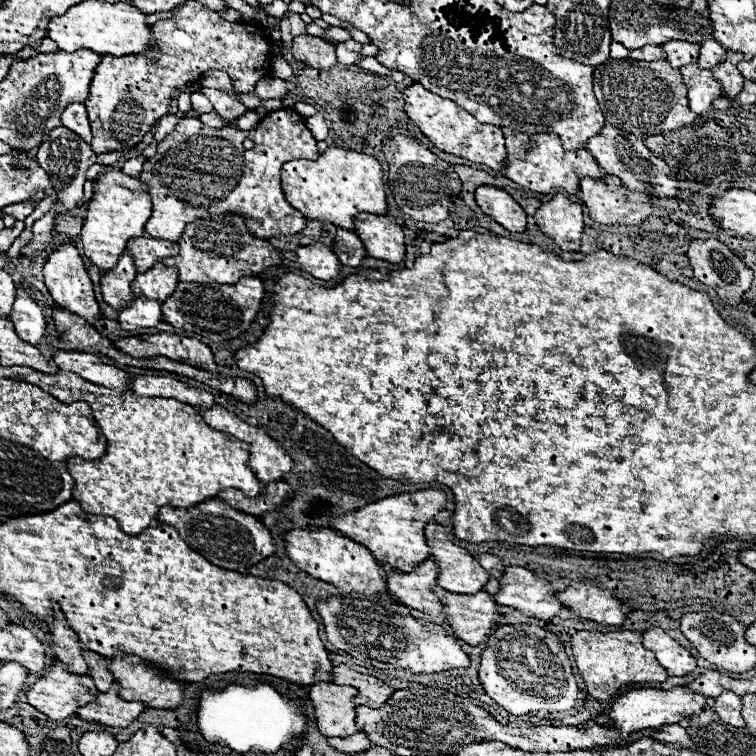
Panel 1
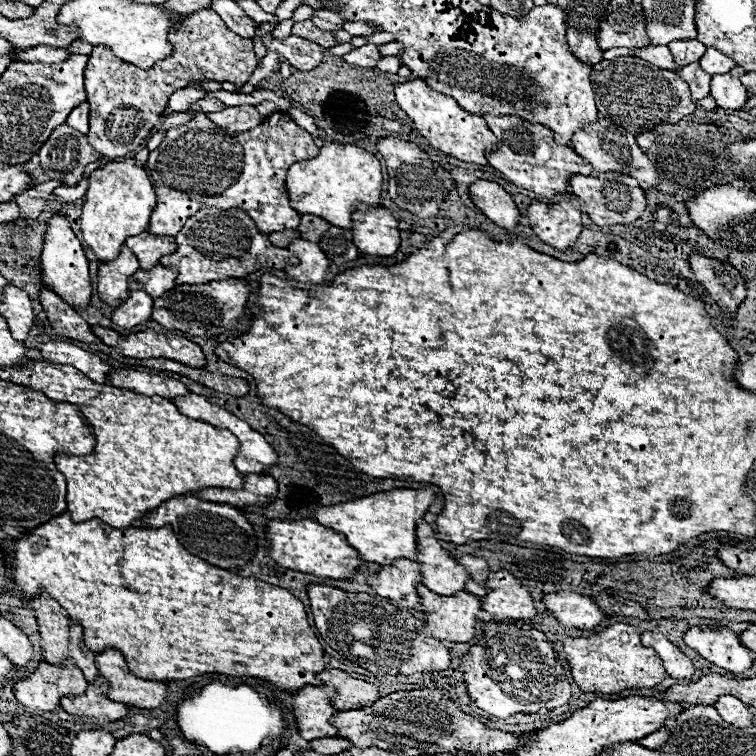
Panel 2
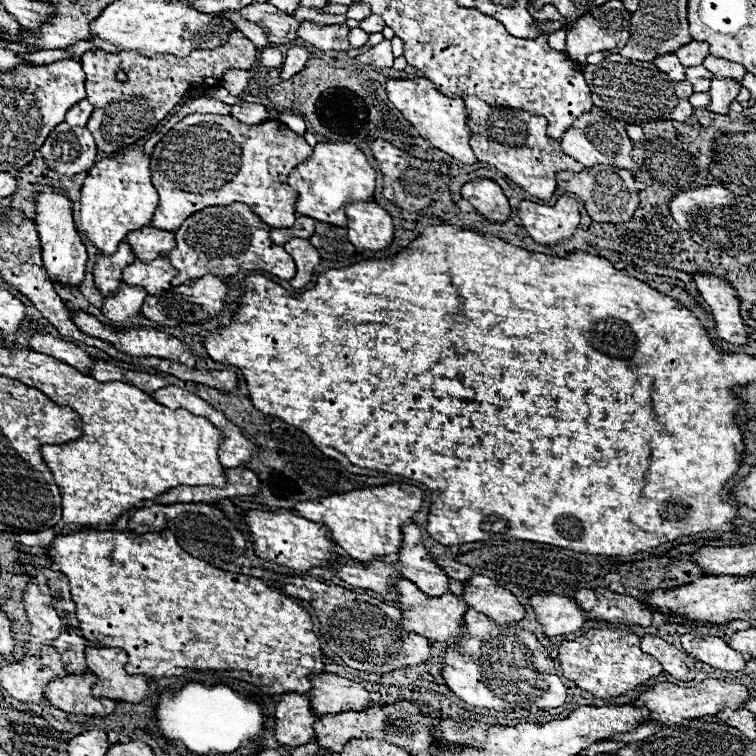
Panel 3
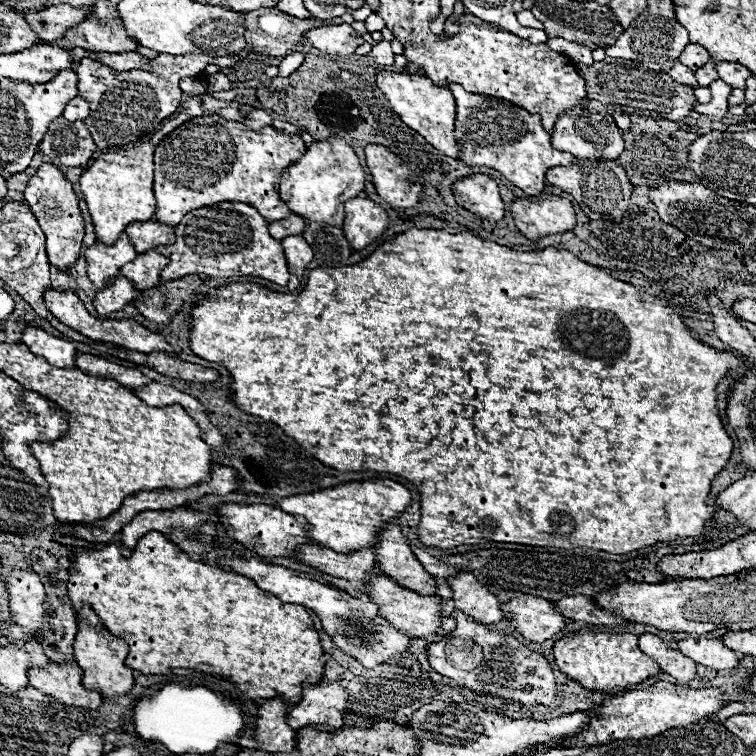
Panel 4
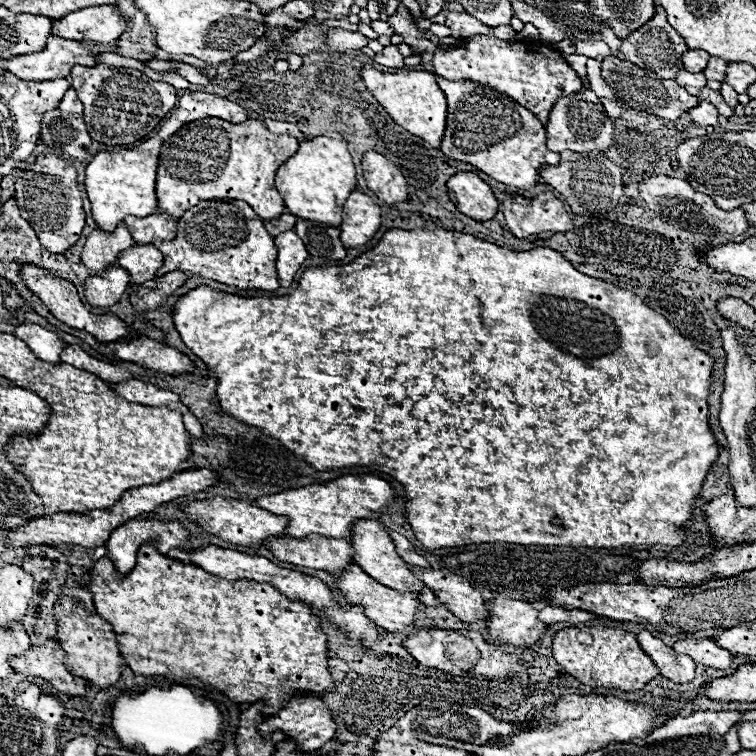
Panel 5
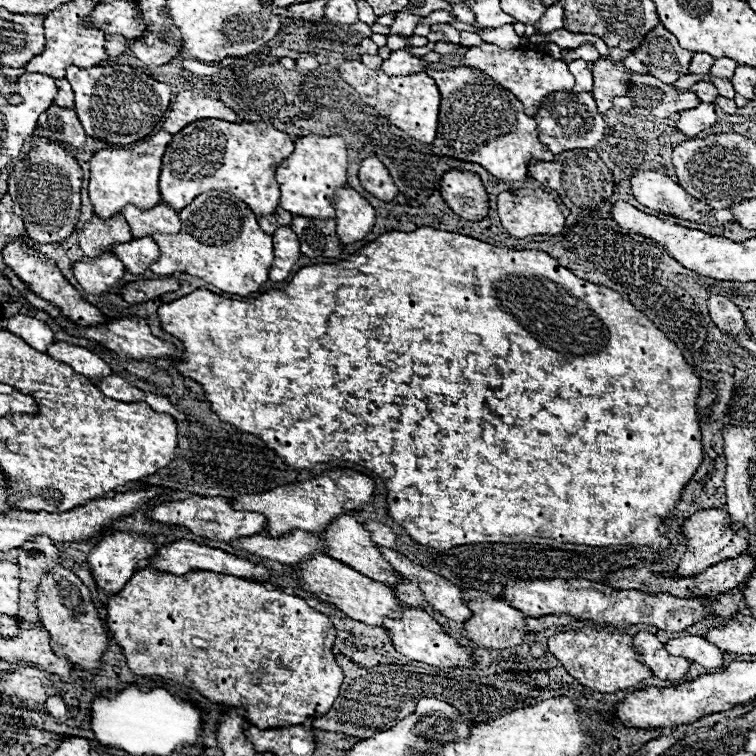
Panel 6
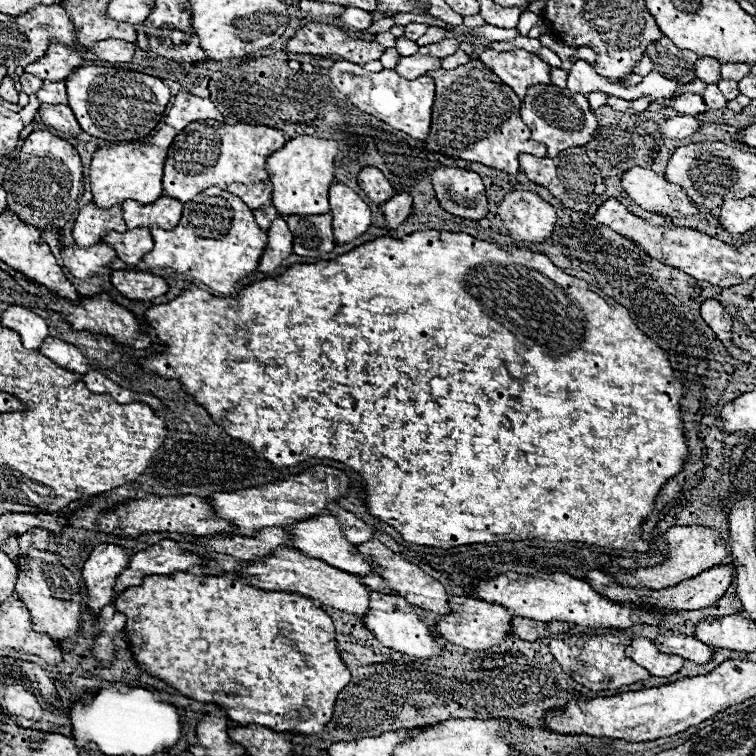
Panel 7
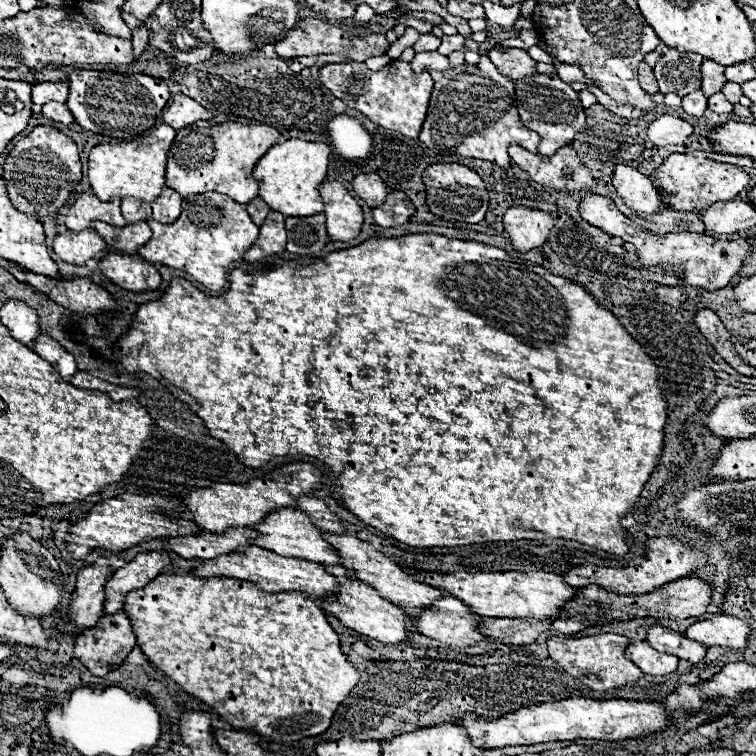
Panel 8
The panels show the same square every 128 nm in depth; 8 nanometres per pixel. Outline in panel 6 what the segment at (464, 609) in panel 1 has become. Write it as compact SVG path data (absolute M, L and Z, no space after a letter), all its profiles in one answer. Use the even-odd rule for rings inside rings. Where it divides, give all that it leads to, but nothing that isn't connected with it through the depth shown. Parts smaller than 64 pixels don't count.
M314 556L312 560L306 560L302 564L296 564L300 574L300 588L316 594L318 598L334 604L338 610L342 610L348 618L364 622L368 626L382 626L384 618L398 620L402 616L402 602L396 598L392 588L386 584L374 582L366 578L364 574L352 570L340 560L332 560L330 556Z

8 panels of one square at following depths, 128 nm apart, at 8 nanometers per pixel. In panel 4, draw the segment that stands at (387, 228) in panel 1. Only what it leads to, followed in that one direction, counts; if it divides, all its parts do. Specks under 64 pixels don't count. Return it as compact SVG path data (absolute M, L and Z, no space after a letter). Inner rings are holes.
M352 198L344 204L346 218L342 232L354 250L364 250L388 228L388 214L370 198Z

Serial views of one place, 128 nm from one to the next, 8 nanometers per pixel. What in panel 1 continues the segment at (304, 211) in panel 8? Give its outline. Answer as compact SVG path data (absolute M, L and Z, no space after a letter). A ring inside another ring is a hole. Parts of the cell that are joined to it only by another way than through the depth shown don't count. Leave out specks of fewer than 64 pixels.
M328 148L314 160L290 160L282 166L282 190L286 200L300 210L306 218L328 220L340 228L354 230L354 216L360 212L386 216L388 204L382 182L382 166L380 162L362 152L344 150L344 148Z

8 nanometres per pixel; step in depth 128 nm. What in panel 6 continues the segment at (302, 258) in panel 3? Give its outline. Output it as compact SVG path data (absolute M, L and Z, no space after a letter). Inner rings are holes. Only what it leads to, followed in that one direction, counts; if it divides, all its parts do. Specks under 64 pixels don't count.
M288 226L278 228L272 234L272 240L274 240L274 264L270 270L270 280L282 284L282 282L286 282L296 260L302 256L300 254L300 240L296 238L296 234Z

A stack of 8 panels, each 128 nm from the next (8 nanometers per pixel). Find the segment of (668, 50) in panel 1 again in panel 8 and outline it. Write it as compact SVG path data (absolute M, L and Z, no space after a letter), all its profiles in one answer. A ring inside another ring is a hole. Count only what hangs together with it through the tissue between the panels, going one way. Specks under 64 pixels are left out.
M704 60L700 72L702 72L702 88L700 90L704 92L704 96L712 96L712 94L722 90L722 86L726 82L724 66L720 66L712 60Z

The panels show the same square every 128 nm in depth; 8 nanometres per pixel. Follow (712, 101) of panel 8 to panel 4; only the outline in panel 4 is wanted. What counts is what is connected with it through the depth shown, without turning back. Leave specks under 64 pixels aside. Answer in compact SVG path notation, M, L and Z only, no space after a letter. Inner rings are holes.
M678 60L674 62L674 66L668 70L668 74L678 82L678 84L688 84L692 88L696 88L696 78L694 78L694 72L684 68L684 64L680 64Z

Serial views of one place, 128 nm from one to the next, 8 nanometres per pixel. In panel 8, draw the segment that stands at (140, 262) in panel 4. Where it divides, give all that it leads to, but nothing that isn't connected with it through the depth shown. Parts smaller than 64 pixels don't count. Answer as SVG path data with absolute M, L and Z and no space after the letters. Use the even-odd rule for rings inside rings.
M96 222L94 230L116 250L124 252L124 254L136 254L138 248L142 248L150 238L152 238L152 230L148 228L146 222L140 224L126 224L124 228L116 228L104 222Z

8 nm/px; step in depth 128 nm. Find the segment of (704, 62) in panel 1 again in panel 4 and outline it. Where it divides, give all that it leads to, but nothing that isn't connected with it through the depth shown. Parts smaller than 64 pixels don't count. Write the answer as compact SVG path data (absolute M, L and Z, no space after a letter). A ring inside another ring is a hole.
M716 62L716 72L718 72L720 80L730 84L732 88L744 88L748 76L752 76L752 72L748 68L744 68L742 64L736 64L736 62Z

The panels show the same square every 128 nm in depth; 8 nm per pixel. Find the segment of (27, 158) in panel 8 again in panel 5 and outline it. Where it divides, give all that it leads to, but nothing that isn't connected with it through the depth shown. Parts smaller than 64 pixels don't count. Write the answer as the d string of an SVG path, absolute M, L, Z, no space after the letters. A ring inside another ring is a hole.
M42 154L36 158L34 164L20 172L14 188L14 198L20 206L22 216L30 222L48 252L64 254L78 242L84 228L84 208L76 182L76 170L70 162L52 154Z

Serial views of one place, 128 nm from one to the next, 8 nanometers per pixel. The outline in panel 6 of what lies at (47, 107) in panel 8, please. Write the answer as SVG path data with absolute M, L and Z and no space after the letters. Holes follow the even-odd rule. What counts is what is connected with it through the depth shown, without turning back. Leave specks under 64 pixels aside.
M50 106L44 114L40 114L38 128L56 132L60 138L54 138L54 140L66 142L72 148L82 148L84 142L86 142L86 132L84 132L76 112L68 110L68 108Z

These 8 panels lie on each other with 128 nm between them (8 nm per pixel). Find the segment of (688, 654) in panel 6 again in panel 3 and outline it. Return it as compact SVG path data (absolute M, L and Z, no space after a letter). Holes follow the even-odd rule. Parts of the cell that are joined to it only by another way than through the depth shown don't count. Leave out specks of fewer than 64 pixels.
M684 634L682 646L692 658L696 658L696 660L708 664L708 666L714 666L718 670L740 672L746 664L744 656L740 652L736 652L734 648L730 648L728 642L718 638L718 636Z

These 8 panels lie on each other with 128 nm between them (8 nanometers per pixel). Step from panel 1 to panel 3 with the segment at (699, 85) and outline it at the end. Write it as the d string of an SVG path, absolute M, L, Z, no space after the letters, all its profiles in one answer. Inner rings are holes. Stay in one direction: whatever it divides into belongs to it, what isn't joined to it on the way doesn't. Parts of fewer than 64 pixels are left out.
M696 66L696 68L686 68L686 80L692 82L694 92L704 92L710 86L710 80L714 76L704 68L704 66Z

